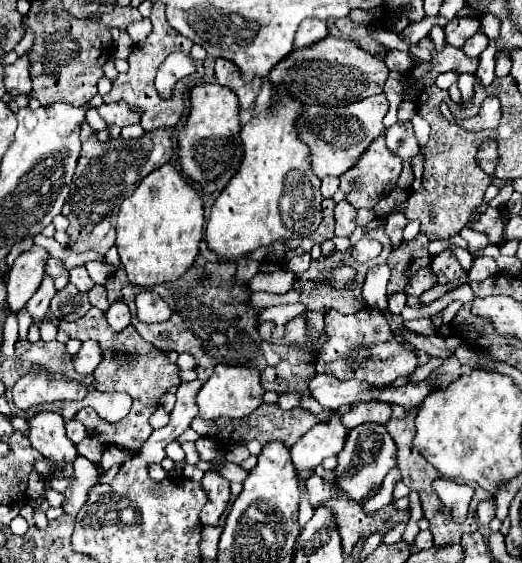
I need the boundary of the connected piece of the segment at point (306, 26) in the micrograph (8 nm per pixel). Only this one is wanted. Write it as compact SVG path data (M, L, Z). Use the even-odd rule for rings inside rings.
M306 20L300 24L300 28L296 32L294 48L312 46L314 42L320 42L326 36L328 36L328 26L324 20Z

